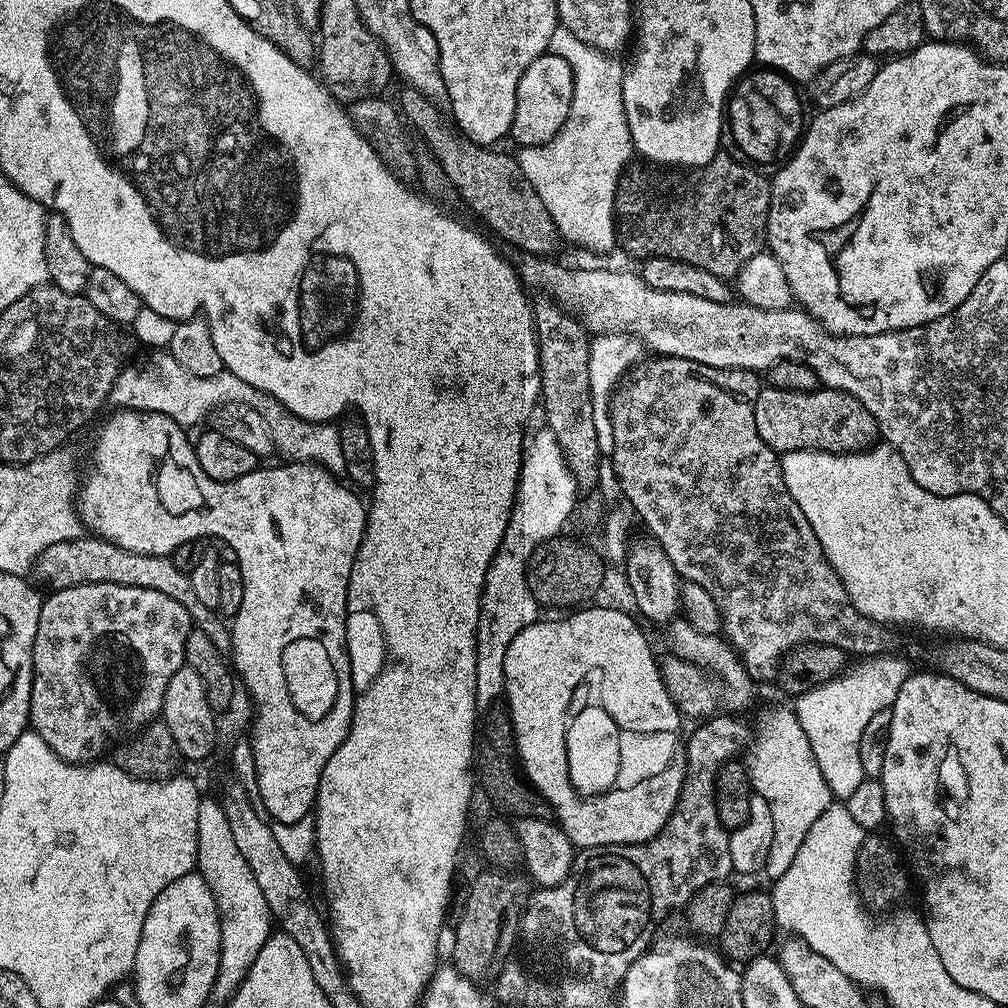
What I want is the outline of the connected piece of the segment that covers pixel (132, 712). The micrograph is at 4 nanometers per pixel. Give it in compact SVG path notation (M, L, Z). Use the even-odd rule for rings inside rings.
M98 582L97 584L83 584L82 586L70 586L69 588L55 589L51 594L45 595L40 605L38 614L38 630L34 634L34 646L32 647L32 693L30 694L30 710L28 719L31 731L36 732L58 754L58 758L69 760L72 764L92 762L104 748L108 735L115 730L116 724L124 728L139 729L145 724L151 724L161 715L164 707L164 695L166 686L170 686L170 678L178 669L185 667L184 651L186 650L186 638L194 625L192 616L182 606L182 602L174 602L174 598L161 594L159 590L146 590L138 586L118 586L114 582ZM116 692L122 699L128 700L124 709L116 708Z

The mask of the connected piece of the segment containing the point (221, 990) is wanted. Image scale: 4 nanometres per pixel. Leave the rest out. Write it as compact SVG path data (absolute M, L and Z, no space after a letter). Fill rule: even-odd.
M201 798L198 802L198 854L195 871L200 873L206 886L210 886L220 911L220 965L212 987L212 996L224 1002L244 981L250 966L254 966L258 950L266 946L268 937L274 931L274 921L265 895L250 866L246 866L246 858L242 858L238 851L219 799L216 798Z

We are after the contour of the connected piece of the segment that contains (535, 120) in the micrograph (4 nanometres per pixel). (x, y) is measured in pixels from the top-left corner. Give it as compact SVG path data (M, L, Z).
M552 52L534 58L526 66L526 74L518 82L518 98L514 102L514 122L511 139L517 140L520 148L533 148L550 142L562 130L566 114L570 114L570 102L574 98L574 74L572 67Z

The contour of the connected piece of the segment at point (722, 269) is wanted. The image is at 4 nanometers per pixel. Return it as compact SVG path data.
M717 154L701 168L685 171L684 177L663 176L660 173L663 171L643 167L625 171L620 177L620 185L616 187L616 238L619 247L624 247L630 255L674 258L690 266L710 270L710 274L728 282L765 247L772 186L763 171L751 164L738 162L727 154Z

